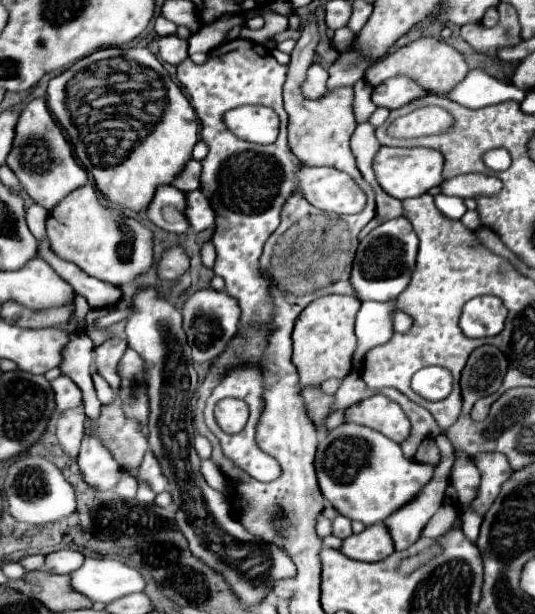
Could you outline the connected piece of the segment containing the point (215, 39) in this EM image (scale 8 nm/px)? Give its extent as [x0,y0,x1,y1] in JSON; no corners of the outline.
[189,16,243,54]

